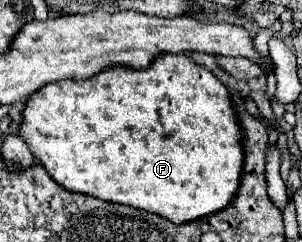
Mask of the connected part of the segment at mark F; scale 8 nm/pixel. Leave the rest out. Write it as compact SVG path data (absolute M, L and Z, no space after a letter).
M183 52L161 54L145 70L135 70L135 68L129 68L129 66L111 66L111 68L105 68L105 70L97 72L95 76L91 76L87 80L59 80L59 82L51 82L51 84L41 86L37 92L33 92L27 98L21 128L19 128L19 136L27 142L35 160L41 162L45 166L45 170L49 172L49 176L57 184L61 184L63 188L79 192L79 194L89 194L89 196L95 196L95 198L101 198L101 200L107 200L107 202L119 202L119 204L127 204L127 206L147 210L147 212L155 212L155 214L167 218L173 224L191 222L195 218L203 218L203 216L209 216L209 214L225 208L239 188L239 176L241 176L241 168L243 168L241 128L239 128L237 116L231 108L229 90L207 68L195 64Z

